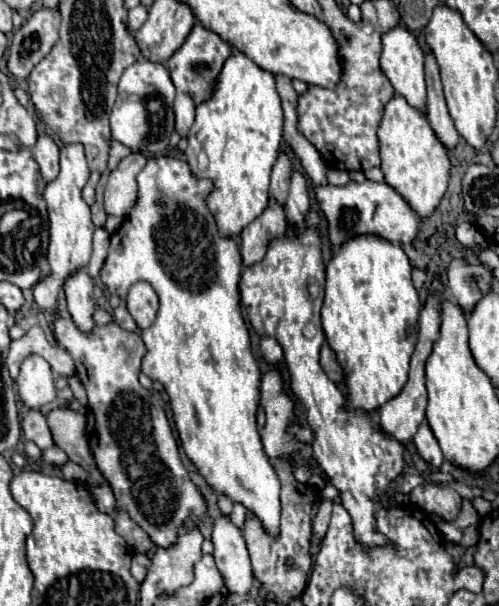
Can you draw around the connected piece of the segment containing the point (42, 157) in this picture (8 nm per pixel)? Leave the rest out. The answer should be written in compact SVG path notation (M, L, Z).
M42 135L38 137L34 149L34 159L36 163L40 165L40 173L42 173L42 179L44 183L48 185L52 179L56 179L56 175L60 173L60 163L58 163L58 145L48 137L48 135Z

